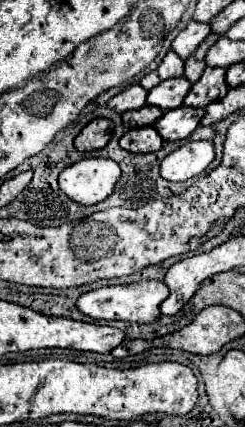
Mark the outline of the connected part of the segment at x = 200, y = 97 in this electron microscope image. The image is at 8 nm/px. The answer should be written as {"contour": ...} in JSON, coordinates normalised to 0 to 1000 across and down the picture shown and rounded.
{"contour":[[[837,159],[829,178],[788,197],[771,220],[755,225],[755,248],[837,253],[878,234],[902,234],[927,220],[935,201],[918,192],[910,159]]]}

